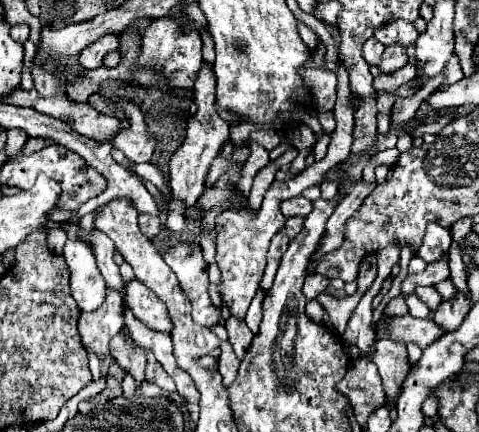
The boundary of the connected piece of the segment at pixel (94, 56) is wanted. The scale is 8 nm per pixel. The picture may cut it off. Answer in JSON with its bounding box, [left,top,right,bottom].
[79,34,117,70]

